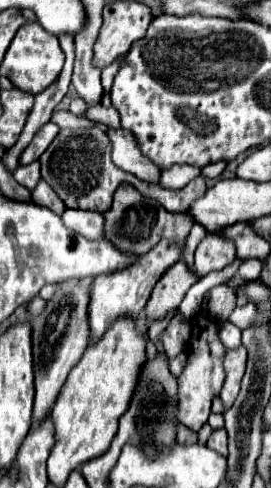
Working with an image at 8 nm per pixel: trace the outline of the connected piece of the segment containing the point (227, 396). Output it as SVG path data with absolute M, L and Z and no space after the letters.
M240 345L238 349L226 349L226 353L224 353L226 379L224 379L224 385L220 391L220 399L224 403L224 409L228 409L234 403L234 399L238 397L244 367L246 367L246 347Z

